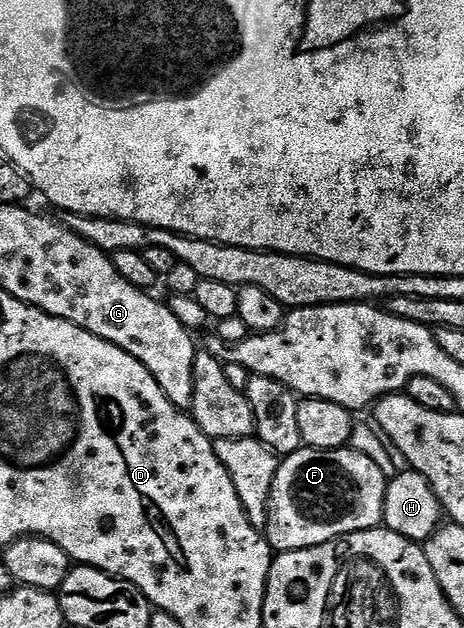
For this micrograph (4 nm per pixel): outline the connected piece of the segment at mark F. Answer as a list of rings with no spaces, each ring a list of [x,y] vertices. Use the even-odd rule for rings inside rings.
[[[304,446],[300,451],[285,457],[278,465],[268,502],[264,529],[266,540],[275,553],[295,552],[312,546],[320,546],[324,542],[347,536],[353,532],[377,528],[383,523],[387,483],[387,473],[382,472],[380,466],[372,462],[372,458],[355,452],[349,446],[332,450]]]

